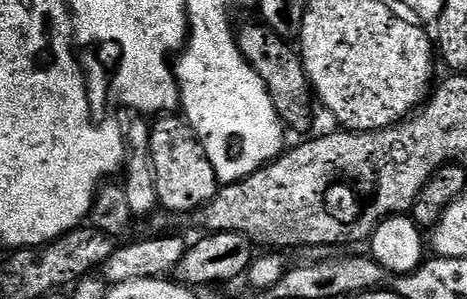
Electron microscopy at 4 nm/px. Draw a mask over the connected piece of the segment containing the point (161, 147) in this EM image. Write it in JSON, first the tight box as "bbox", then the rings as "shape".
{"bbox":[149,116,220,214],"shape":[[[162,116],[157,119],[154,130],[149,131],[150,159],[154,165],[155,190],[158,193],[157,205],[174,214],[190,214],[193,210],[201,211],[218,194],[220,183],[212,168],[212,160],[204,152],[202,142],[196,132],[182,116]]]}

